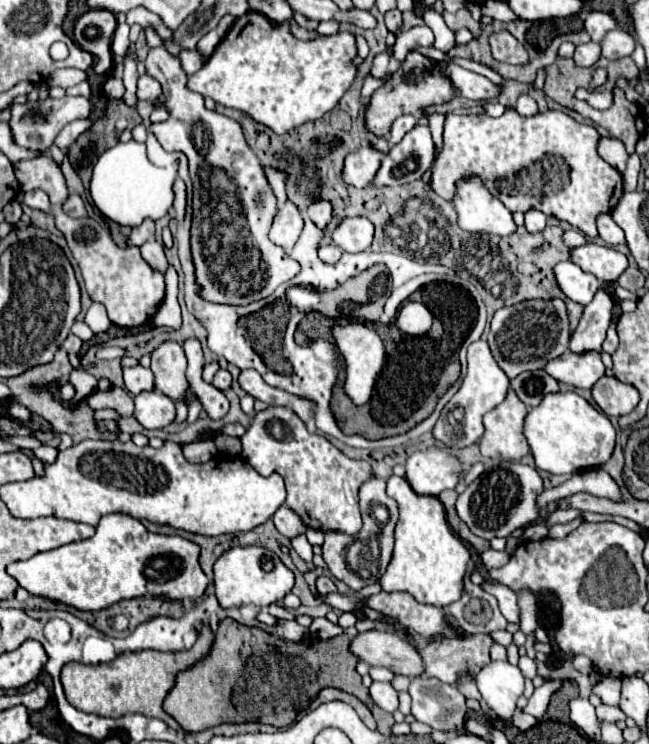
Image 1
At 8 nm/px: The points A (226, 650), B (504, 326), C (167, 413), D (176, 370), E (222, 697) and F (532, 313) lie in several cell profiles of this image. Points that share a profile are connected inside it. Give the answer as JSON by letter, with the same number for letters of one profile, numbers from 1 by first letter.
{"A":1,"B":2,"C":3,"D":4,"E":1,"F":2}

